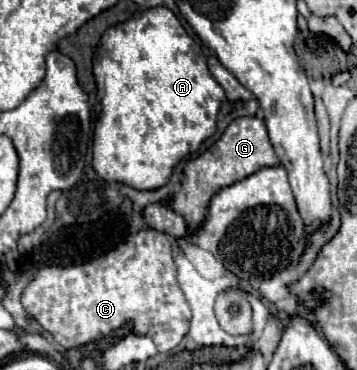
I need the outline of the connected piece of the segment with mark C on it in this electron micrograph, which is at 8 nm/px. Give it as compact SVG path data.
M140 230L136 236L128 236L124 244L114 248L110 254L86 262L82 266L44 266L38 270L36 278L24 288L22 306L26 312L54 336L56 344L62 348L76 348L86 342L110 336L114 330L122 328L126 322L134 322L136 334L148 334L160 352L176 348L188 332L190 326L190 306L176 280L176 264L172 260L170 236L158 230Z

